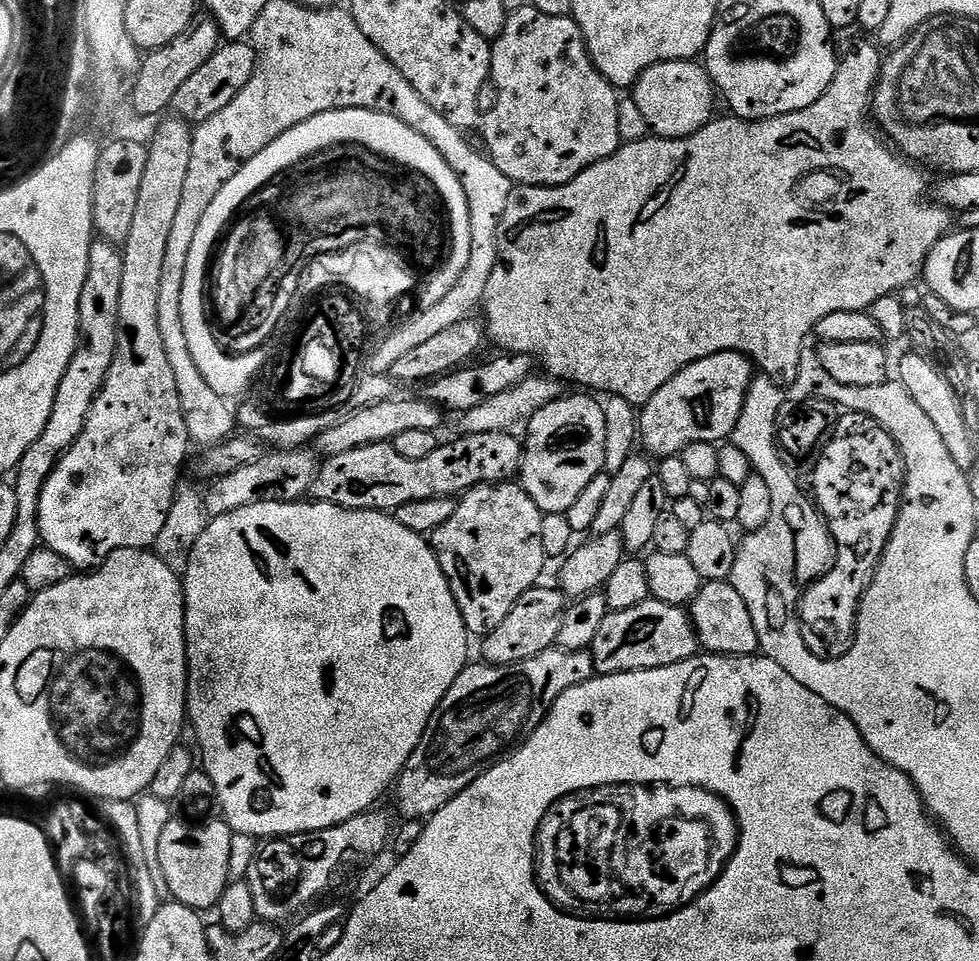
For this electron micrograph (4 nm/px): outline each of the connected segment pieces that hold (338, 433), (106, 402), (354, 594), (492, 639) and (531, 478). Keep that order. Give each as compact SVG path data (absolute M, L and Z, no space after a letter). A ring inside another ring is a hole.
M393 398L386 402L378 402L374 406L366 406L362 410L345 415L336 426L331 426L315 439L314 448L317 448L315 451L322 452L321 455L326 458L346 454L346 450L354 450L358 446L393 442L398 438L398 434L407 433L409 430L436 432L439 429L439 424L446 419L445 413L428 400L423 398L400 399Z
M179 118L164 120L160 124L152 142L148 144L148 156L142 187L138 192L137 209L134 210L134 226L130 230L130 238L122 245L124 265L122 266L122 302L118 302L118 346L114 354L114 362L110 366L110 374L106 374L106 382L97 394L90 414L86 418L86 426L82 434L70 445L54 466L50 478L46 478L46 486L42 486L42 498L38 502L38 526L43 547L54 550L54 554L62 554L66 562L76 570L95 570L108 559L108 555L127 548L151 549L156 543L158 534L162 534L162 526L166 526L166 514L170 514L170 506L176 501L178 485L181 483L180 471L184 468L184 459L188 456L190 437L186 418L182 412L182 402L178 398L178 382L174 382L174 370L170 370L170 362L166 358L166 346L162 346L162 330L158 330L158 282L161 279L162 262L165 261L166 242L170 239L170 222L174 222L174 214L182 198L183 183L190 166L190 150L192 146L191 125Z
M258 502L250 506L242 506L233 512L227 512L221 516L209 519L204 535L200 537L192 553L188 555L188 566L182 573L184 582L184 637L188 647L188 714L187 719L197 730L198 756L202 761L202 771L210 778L214 800L220 803L223 819L233 833L241 832L247 836L257 838L275 838L277 836L297 836L303 832L317 832L326 830L335 824L346 822L355 816L361 816L364 812L375 809L376 804L384 796L384 791L391 789L400 778L400 772L410 762L410 754L422 742L422 734L426 734L426 726L438 710L442 698L454 686L458 674L467 668L470 663L468 657L468 640L470 633L460 613L458 602L452 593L450 582L442 570L442 566L436 557L436 550L421 533L414 530L406 530L402 522L396 520L395 515L387 512L374 512L367 508L343 508L333 504L319 502L297 502L294 504L279 504L278 502Z
M537 586L526 590L526 594L518 598L514 610L510 610L510 614L502 618L502 623L494 626L494 630L490 630L490 634L483 637L483 659L490 664L517 664L526 658L542 654L557 643L569 605L569 597L565 596L559 587Z
M565 394L559 400L542 406L542 410L538 410L538 414L534 414L526 424L528 437L525 435L522 440L524 458L520 461L518 480L526 494L530 494L530 498L545 514L568 513L570 506L574 506L575 500L578 499L578 494L582 494L582 490L586 490L586 486L590 486L590 482L594 482L594 478L605 471L606 414L599 399L588 394L580 395L584 396Z

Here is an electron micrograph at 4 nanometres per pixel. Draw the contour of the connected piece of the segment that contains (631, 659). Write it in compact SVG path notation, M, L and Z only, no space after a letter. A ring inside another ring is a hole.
M654 599L643 600L630 610L609 611L590 647L595 671L601 676L615 672L637 672L651 668L674 666L697 655L698 641L691 615Z

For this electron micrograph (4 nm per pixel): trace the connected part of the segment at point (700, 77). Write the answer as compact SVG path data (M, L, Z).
M671 60L650 66L636 79L630 98L638 106L638 110L642 110L648 123L649 133L661 140L681 140L693 136L695 132L702 130L711 122L714 118L712 107L715 106L716 100L718 104L718 93L711 78L708 77L707 67L696 60Z

